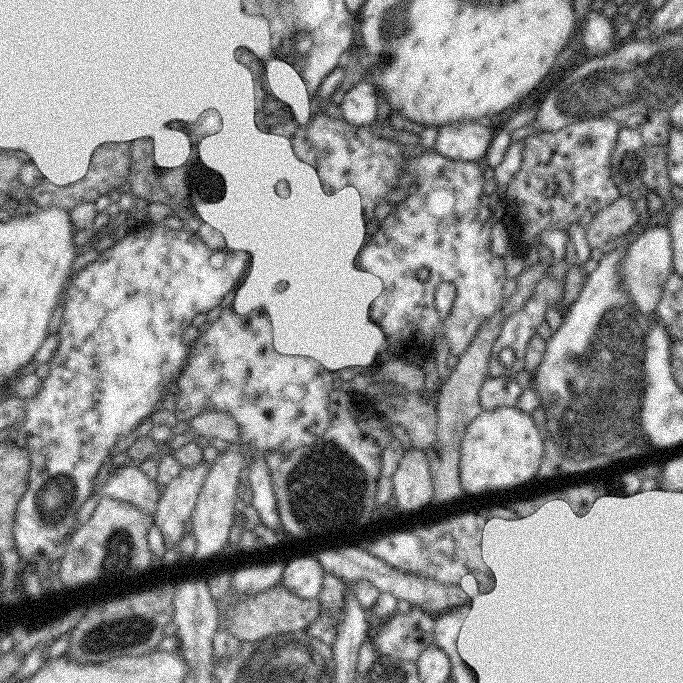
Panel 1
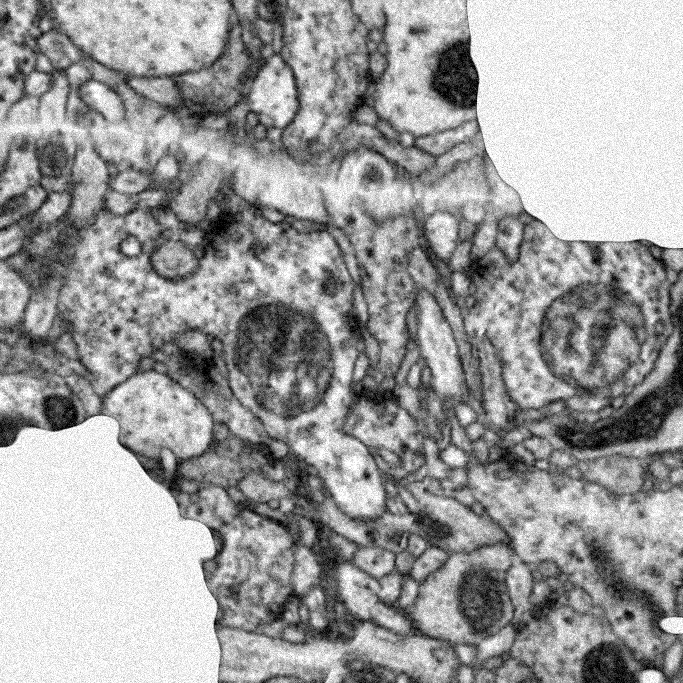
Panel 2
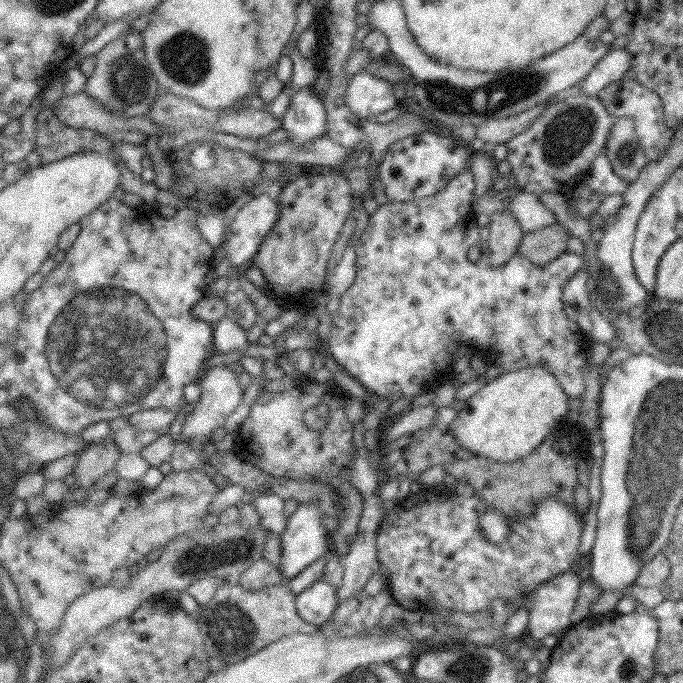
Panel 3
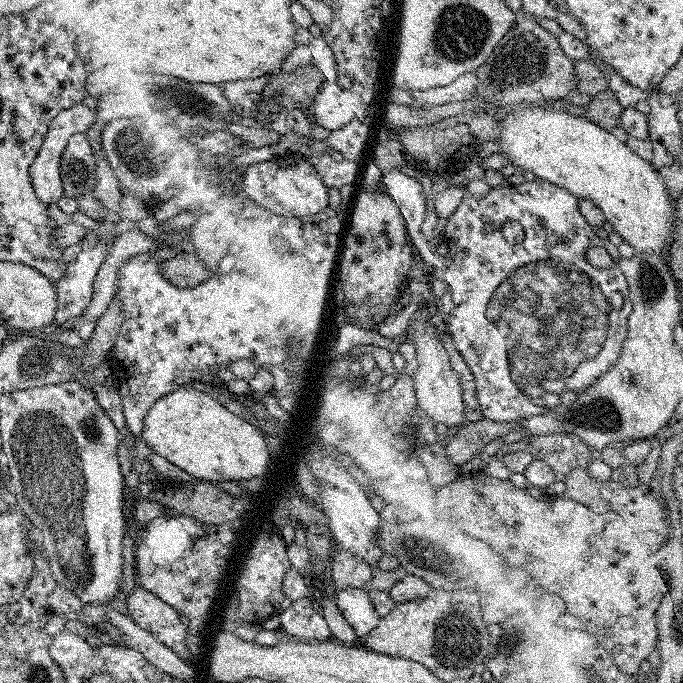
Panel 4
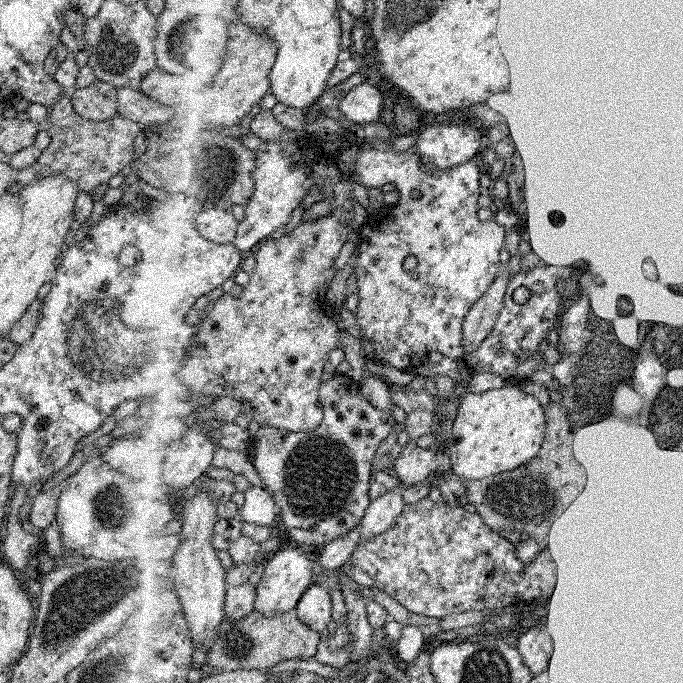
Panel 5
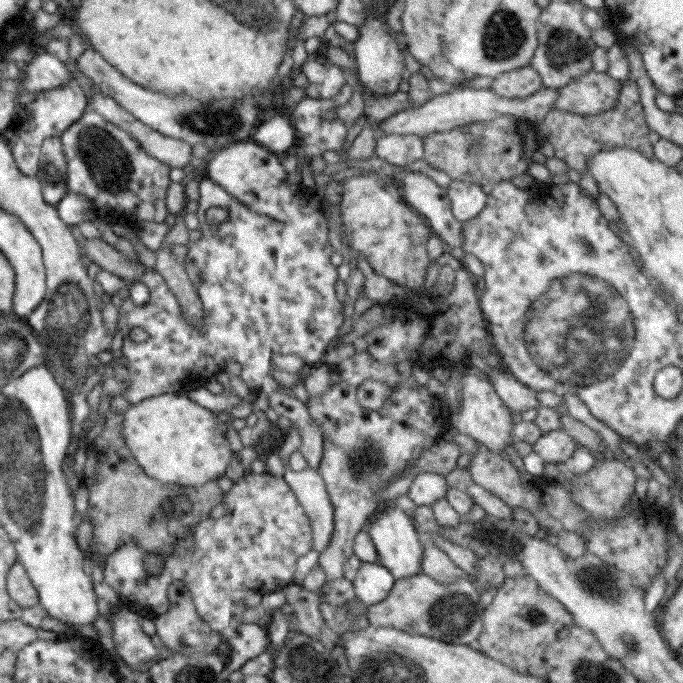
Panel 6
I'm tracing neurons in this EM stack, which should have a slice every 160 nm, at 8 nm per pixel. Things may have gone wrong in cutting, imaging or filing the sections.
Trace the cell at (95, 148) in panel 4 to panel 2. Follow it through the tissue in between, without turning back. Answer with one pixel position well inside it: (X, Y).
(99, 96)

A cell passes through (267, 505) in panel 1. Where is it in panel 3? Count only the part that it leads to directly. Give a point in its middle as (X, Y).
(270, 508)

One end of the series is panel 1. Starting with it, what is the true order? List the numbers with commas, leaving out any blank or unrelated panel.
1, 5, 6, 3, 4, 2

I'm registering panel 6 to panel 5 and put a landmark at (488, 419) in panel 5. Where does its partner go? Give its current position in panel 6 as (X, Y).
(189, 430)

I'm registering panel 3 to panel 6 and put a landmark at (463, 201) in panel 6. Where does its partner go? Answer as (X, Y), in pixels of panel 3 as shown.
(223, 220)

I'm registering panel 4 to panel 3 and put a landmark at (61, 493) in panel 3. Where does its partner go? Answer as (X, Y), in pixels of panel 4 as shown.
(597, 468)

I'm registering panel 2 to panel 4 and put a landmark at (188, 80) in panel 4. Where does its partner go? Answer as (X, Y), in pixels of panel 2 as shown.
(149, 76)

